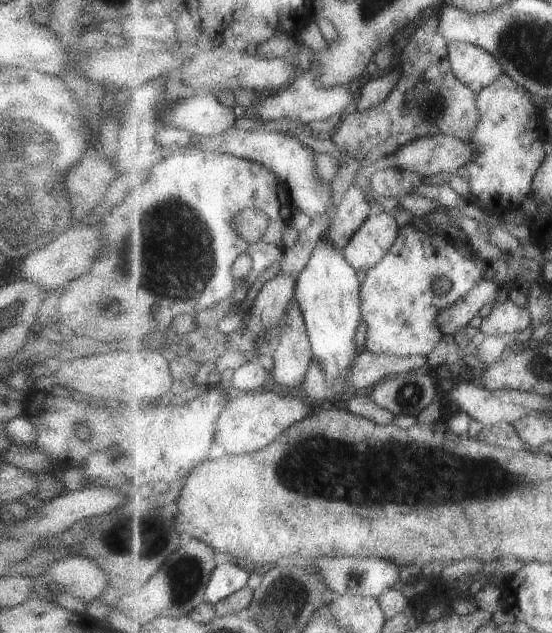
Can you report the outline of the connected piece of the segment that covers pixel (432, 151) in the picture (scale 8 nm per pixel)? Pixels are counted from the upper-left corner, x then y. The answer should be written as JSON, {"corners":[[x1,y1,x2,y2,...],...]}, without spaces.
{"corners":[[432,135,405,144,392,156,388,164,403,171,414,171,423,176,447,172,455,173,477,157,477,148,470,140,450,135]]}

